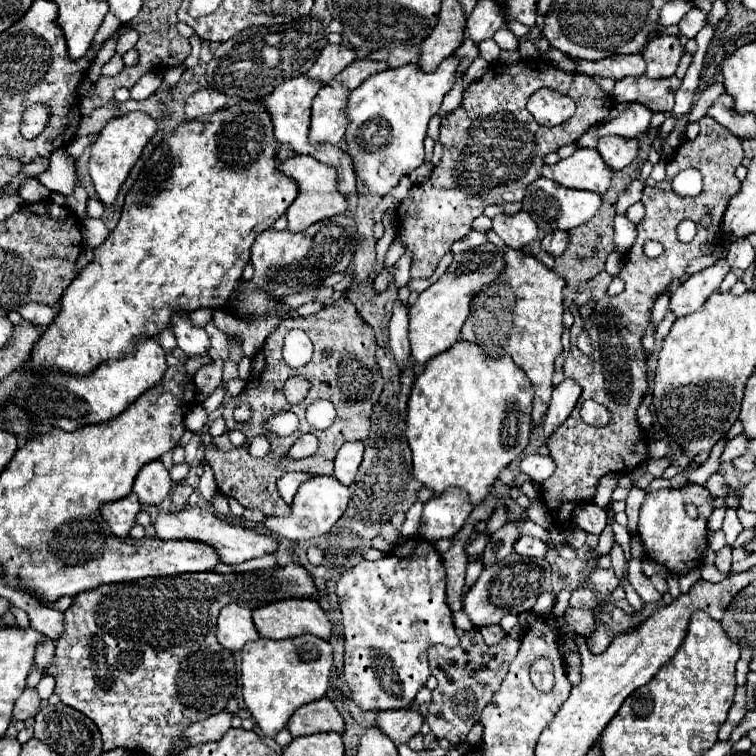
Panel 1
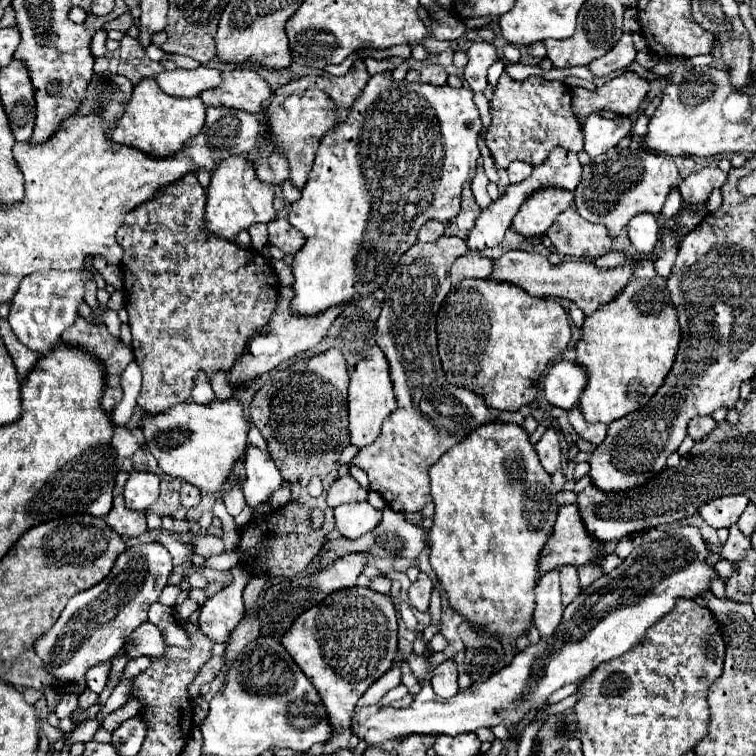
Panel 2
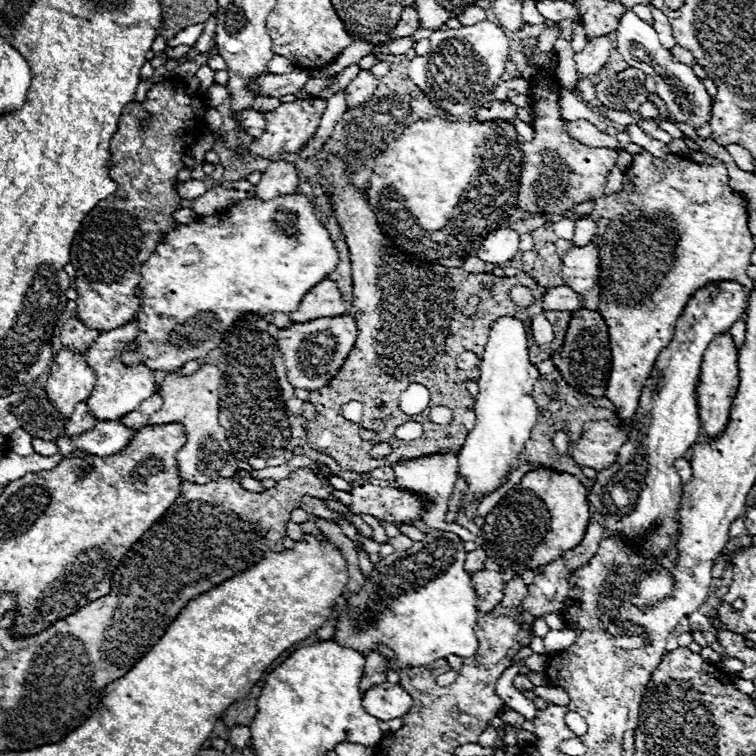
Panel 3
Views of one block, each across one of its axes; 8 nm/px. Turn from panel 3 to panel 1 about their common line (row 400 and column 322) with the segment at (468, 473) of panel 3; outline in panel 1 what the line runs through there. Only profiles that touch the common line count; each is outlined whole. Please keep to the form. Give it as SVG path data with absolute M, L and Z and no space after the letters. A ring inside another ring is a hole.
M314 476L306 482L300 484L296 496L294 496L294 504L292 504L292 514L288 518L266 518L264 526L284 538L290 540L308 540L308 538L316 538L326 534L336 520L344 514L346 506L350 500L350 492L344 484L340 484L334 476Z

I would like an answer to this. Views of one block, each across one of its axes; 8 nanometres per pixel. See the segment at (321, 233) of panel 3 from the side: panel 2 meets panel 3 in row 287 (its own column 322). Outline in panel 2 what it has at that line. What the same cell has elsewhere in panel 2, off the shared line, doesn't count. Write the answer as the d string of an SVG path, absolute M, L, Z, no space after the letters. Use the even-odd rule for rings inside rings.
M382 74L370 76L362 96L354 102L352 112L348 120L334 130L330 130L316 152L314 166L310 170L308 182L302 190L300 200L290 204L288 212L288 222L296 226L300 232L306 234L306 244L294 254L292 262L292 276L294 276L294 298L290 302L290 312L298 316L318 316L326 312L328 308L334 306L344 306L356 300L362 300L370 294L374 294L382 284L388 280L392 274L396 260L418 242L418 230L422 228L424 222L428 220L444 220L450 222L452 218L458 216L460 212L460 202L462 202L462 188L466 182L470 182L476 176L476 162L480 158L480 148L478 148L478 132L480 132L480 114L474 104L474 92L470 88L450 88L450 86L428 86L428 84L406 84L406 82L394 82L390 78L384 78Z

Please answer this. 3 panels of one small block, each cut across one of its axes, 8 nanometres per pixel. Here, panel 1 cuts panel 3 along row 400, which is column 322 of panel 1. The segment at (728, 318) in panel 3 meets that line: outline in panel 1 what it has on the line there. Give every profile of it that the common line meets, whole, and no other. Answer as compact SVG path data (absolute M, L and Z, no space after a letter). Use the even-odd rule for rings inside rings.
M304 634L288 640L270 640L270 638L258 638L254 642L244 644L242 648L242 696L246 702L248 712L256 720L256 724L262 728L266 736L274 736L278 730L282 730L288 722L288 718L304 704L318 700L326 696L328 682L330 682L330 668L332 668L332 646L330 642Z

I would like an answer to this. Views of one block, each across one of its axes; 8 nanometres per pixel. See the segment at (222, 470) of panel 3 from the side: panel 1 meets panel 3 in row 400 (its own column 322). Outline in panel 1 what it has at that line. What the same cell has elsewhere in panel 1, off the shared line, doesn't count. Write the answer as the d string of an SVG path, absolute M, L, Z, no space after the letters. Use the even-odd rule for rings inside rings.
M292 156L288 160L284 160L280 164L280 170L294 178L300 186L300 194L298 198L292 202L292 206L288 208L286 216L288 216L288 230L292 232L300 232L304 228L308 228L310 224L330 218L330 216L338 216L342 212L346 212L348 208L348 200L344 194L338 192L338 176L336 176L336 168L326 166L322 162L318 162L316 158L310 156Z

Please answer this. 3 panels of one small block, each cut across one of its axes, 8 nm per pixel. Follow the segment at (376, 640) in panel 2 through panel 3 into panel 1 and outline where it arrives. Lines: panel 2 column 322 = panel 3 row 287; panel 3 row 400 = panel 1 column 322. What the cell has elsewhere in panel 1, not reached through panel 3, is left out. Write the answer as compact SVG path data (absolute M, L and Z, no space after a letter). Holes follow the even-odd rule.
M310 598L276 600L260 606L252 612L254 626L260 636L268 638L294 638L302 634L314 634L328 640L332 624L328 614Z

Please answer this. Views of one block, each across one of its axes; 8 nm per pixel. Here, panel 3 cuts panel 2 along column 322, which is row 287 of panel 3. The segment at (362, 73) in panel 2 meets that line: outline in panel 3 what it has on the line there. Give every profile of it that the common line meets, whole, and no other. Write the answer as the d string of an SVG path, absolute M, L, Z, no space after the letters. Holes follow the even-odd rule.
M160 82L148 90L144 102L130 102L122 110L118 132L110 140L110 178L118 188L90 210L70 252L70 264L80 272L74 278L78 292L76 316L86 328L108 332L136 316L140 266L156 250L160 236L176 222L172 214L180 208L180 196L174 192L174 182L184 166L182 154L206 132L206 124L202 124L204 110L206 102L196 94L188 94L182 82ZM144 112L152 112L154 122L148 130L138 130L138 118Z

